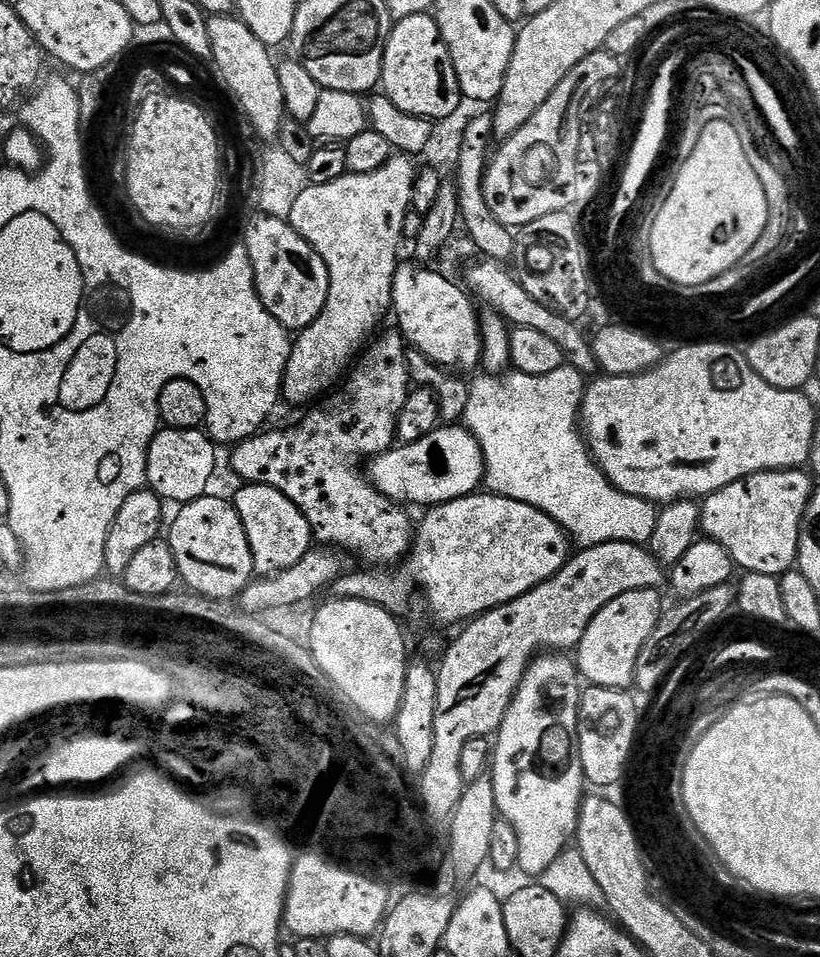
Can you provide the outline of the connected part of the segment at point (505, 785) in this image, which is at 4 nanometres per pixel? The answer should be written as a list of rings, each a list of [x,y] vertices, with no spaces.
[[[541,654],[528,665],[524,672],[522,682],[514,694],[511,706],[506,710],[506,718],[502,722],[499,732],[494,736],[494,747],[492,749],[492,763],[490,765],[490,775],[494,782],[494,798],[496,799],[496,811],[518,834],[518,862],[519,871],[525,872],[528,878],[540,878],[544,871],[558,858],[565,849],[573,843],[578,818],[580,817],[580,806],[584,803],[586,795],[586,781],[582,762],[580,761],[580,751],[578,750],[578,714],[580,713],[580,693],[582,691],[582,677],[573,661],[568,660],[564,654]]]

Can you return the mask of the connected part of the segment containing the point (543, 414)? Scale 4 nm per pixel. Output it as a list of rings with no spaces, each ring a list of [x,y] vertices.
[[[568,363],[545,376],[522,374],[515,370],[503,378],[496,374],[480,374],[476,381],[471,381],[462,424],[480,444],[484,455],[484,484],[489,493],[526,502],[542,510],[554,518],[554,522],[561,524],[571,543],[580,548],[593,548],[615,540],[643,545],[655,532],[657,505],[618,490],[592,459],[585,437],[578,431],[585,387],[585,373]]]

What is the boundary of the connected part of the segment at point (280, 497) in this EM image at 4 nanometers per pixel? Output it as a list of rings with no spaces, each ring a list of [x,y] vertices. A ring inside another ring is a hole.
[[[244,484],[240,486],[240,489],[236,492],[236,497],[234,497],[234,503],[236,513],[242,518],[246,538],[250,542],[252,566],[257,573],[273,574],[286,571],[288,567],[298,563],[307,554],[308,550],[313,547],[312,527],[306,522],[302,510],[298,510],[298,506],[294,506],[294,502],[290,502],[290,498],[286,498],[286,494],[274,490],[269,484]]]

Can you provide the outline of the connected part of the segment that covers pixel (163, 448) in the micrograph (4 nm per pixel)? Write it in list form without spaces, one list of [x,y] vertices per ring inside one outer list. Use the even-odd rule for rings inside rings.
[[[159,429],[148,448],[147,485],[170,504],[176,502],[176,505],[183,506],[197,500],[209,491],[208,486],[216,472],[216,451],[217,445],[203,429]]]

